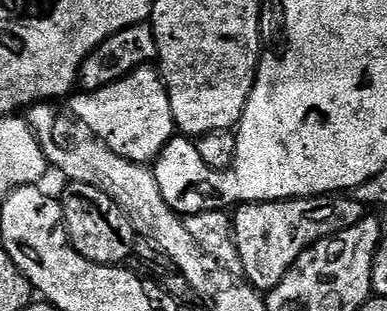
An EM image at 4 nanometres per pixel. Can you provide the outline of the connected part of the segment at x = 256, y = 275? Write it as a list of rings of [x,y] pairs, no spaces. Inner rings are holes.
[[[317,196],[315,198],[290,198],[286,202],[249,202],[247,204],[241,204],[235,207],[232,214],[232,231],[234,232],[234,240],[236,241],[236,247],[238,248],[241,269],[244,270],[247,285],[254,287],[261,292],[267,292],[273,290],[274,287],[279,285],[281,281],[292,271],[292,266],[296,261],[301,258],[310,247],[315,246],[317,242],[320,242],[324,238],[335,238],[338,232],[342,232],[346,228],[351,226],[357,226],[358,223],[366,217],[366,208],[361,202],[355,202],[350,196]]]

